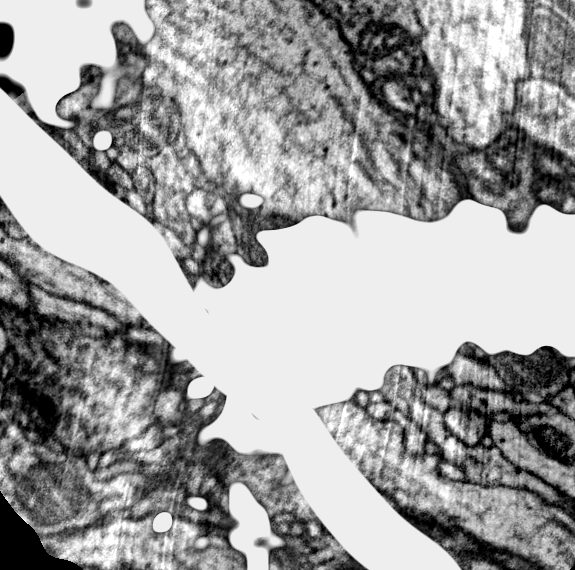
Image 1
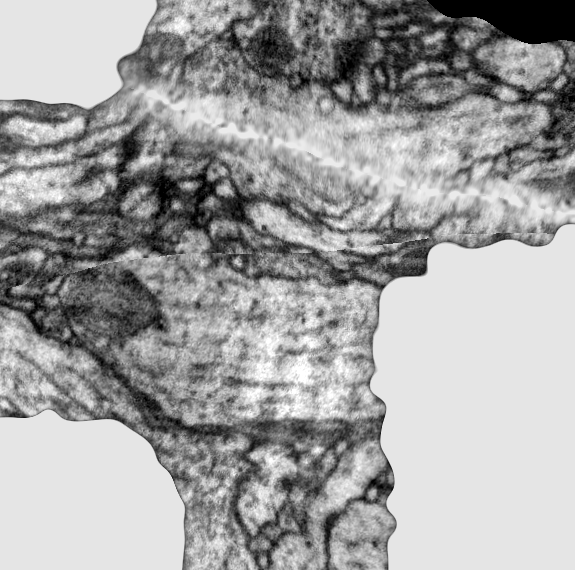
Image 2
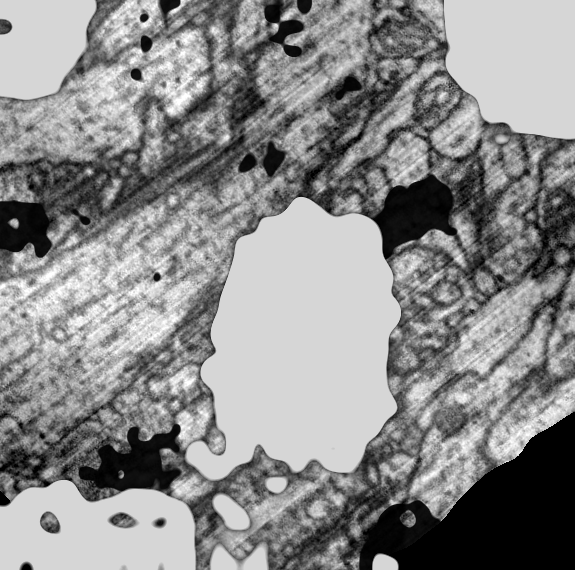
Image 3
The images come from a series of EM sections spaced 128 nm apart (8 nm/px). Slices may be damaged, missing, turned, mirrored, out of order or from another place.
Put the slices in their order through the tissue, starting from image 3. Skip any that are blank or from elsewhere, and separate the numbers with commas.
3, 1, 2

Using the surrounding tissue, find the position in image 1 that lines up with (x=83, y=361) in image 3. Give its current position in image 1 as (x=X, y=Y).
(x=228, y=109)

